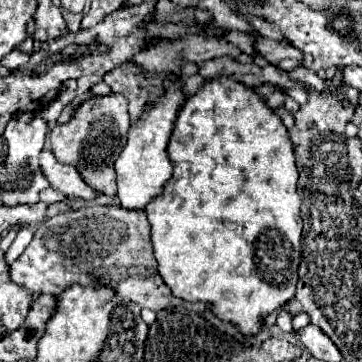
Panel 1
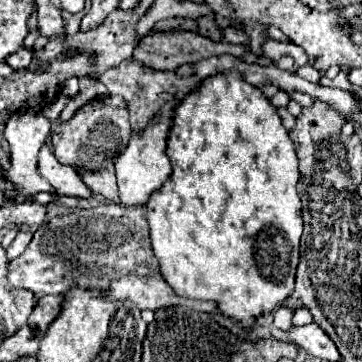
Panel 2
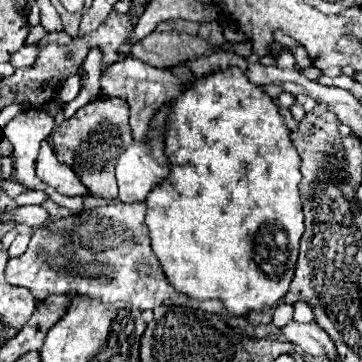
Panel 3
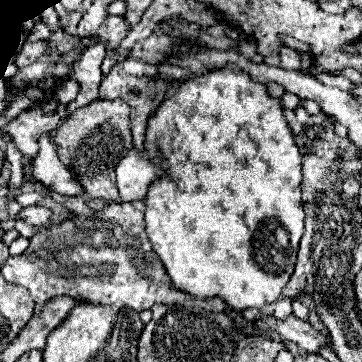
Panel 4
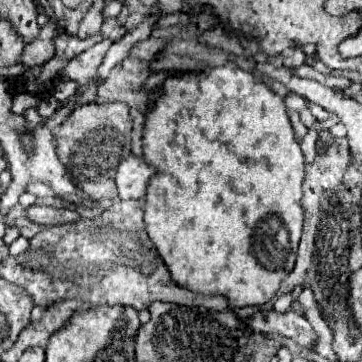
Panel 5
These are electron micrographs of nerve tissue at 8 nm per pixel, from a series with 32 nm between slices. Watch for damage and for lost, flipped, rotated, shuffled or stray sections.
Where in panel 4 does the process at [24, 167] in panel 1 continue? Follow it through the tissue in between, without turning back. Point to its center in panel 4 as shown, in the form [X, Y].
[27, 128]

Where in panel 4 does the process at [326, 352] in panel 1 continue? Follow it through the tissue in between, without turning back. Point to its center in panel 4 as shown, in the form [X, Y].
[303, 334]

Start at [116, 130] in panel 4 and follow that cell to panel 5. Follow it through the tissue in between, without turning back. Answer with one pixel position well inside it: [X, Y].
[93, 141]

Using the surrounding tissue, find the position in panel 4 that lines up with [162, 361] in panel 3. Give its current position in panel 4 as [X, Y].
[162, 361]

